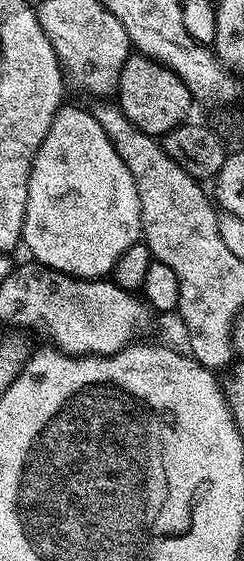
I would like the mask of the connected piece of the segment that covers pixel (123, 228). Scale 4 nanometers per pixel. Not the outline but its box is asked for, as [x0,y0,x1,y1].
[21,107,141,280]

